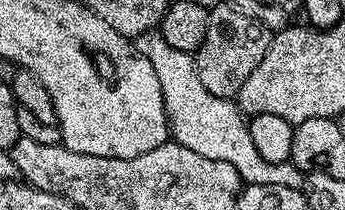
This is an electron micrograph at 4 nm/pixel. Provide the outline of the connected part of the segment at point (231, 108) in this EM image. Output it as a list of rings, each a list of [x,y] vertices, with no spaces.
[[[157,29],[143,33],[135,42],[137,52],[145,55],[147,61],[151,61],[152,67],[155,68],[155,77],[159,77],[172,142],[187,149],[195,149],[195,153],[203,153],[203,157],[211,157],[211,161],[227,161],[235,165],[239,177],[246,184],[287,185],[296,191],[304,188],[307,182],[306,172],[300,171],[291,161],[263,161],[263,157],[251,142],[249,125],[241,108],[234,100],[215,97],[215,93],[203,86],[203,81],[199,81],[197,60],[190,52],[171,49],[171,45],[163,41],[161,32]]]

